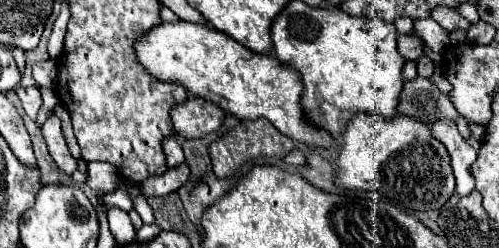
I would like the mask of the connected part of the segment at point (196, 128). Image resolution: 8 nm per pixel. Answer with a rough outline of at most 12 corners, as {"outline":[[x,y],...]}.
{"outline":[[202,98],[178,104],[172,116],[182,140],[216,132],[224,112]]}

